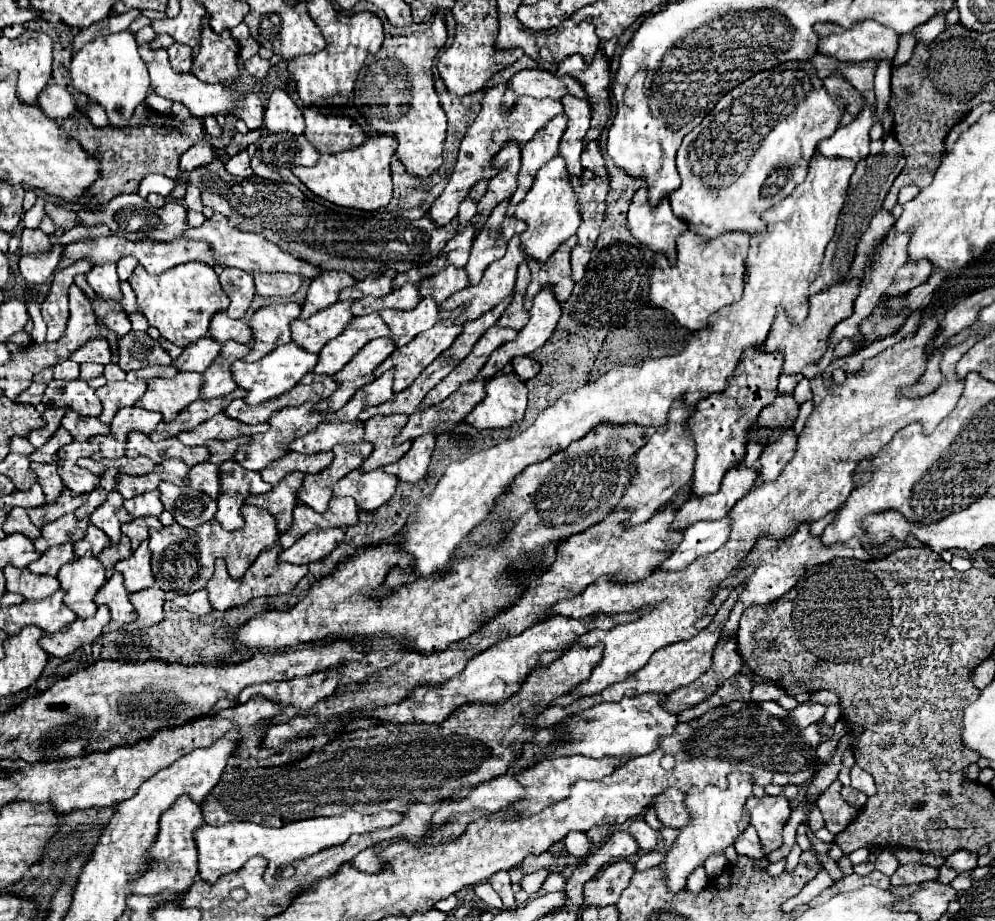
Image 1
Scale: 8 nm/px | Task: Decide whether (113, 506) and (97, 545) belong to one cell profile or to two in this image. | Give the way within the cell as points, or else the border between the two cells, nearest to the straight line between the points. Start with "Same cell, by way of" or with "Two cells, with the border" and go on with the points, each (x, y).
Two cells, with the border (90, 523), (103, 530), (111, 539), (112, 544)

